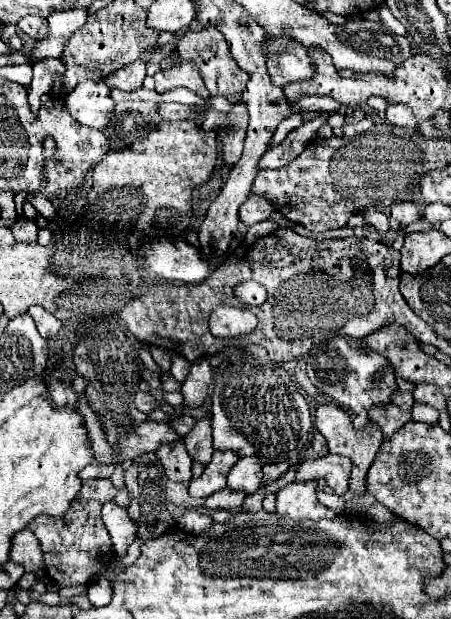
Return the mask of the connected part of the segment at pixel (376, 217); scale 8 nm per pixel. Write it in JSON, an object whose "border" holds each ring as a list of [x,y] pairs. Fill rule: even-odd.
{"border":[[[369,209],[369,211],[365,211],[363,215],[365,215],[365,219],[367,219],[367,225],[375,227],[375,229],[381,231],[381,233],[389,231],[389,221],[387,221],[387,217],[385,217],[381,211],[377,211],[377,209]]]}

